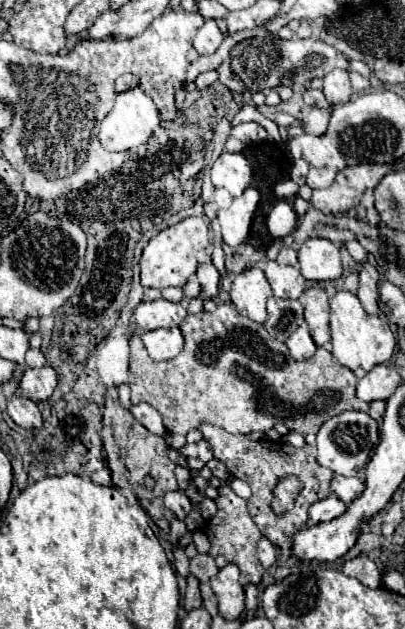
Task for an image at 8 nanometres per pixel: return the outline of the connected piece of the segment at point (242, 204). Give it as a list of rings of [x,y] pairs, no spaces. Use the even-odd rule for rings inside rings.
[[[247,187],[247,191],[243,191],[229,209],[221,209],[217,213],[221,235],[227,245],[241,245],[247,240],[260,201],[261,193],[255,187]]]

